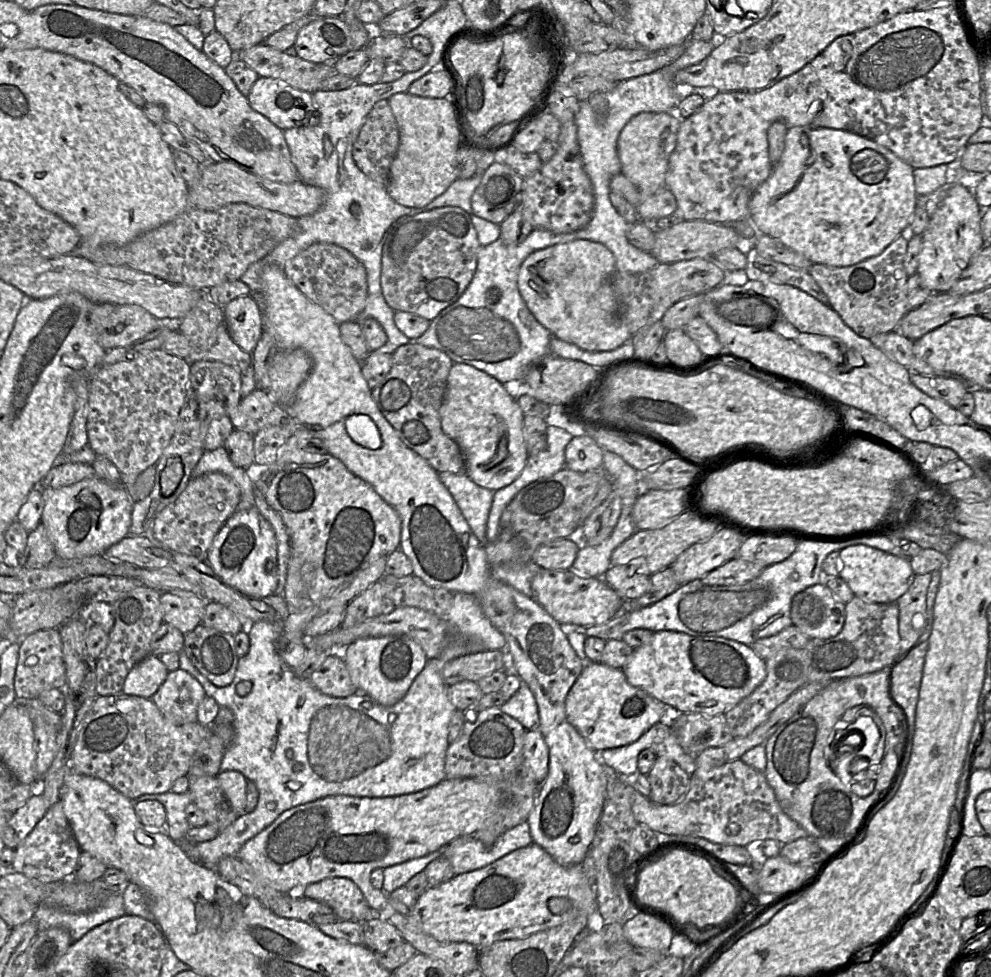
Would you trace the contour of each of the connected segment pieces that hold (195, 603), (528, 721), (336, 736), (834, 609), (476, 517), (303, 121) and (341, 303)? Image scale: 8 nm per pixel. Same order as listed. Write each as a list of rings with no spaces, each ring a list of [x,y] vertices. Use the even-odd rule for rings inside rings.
[[[162,592],[160,603],[163,621],[185,635],[201,624],[207,601],[192,592]]]
[[[522,681],[515,694],[499,708],[517,720],[526,730],[538,727],[539,714],[535,697],[528,685]]]
[[[457,592],[453,594],[453,601],[448,614],[446,615],[446,621],[452,630],[451,638],[449,639],[447,645],[444,647],[440,655],[433,659],[428,659],[425,667],[415,678],[411,684],[409,690],[405,696],[392,706],[383,706],[374,701],[370,696],[364,693],[355,693],[347,697],[333,697],[323,694],[317,690],[308,679],[298,678],[294,669],[301,664],[306,652],[306,637],[294,639],[288,644],[284,644],[283,648],[279,645],[279,639],[283,633],[283,621],[258,621],[252,624],[245,624],[242,630],[246,631],[250,638],[250,648],[248,653],[239,658],[237,669],[233,681],[225,687],[217,687],[211,683],[204,675],[202,675],[197,668],[193,665],[189,657],[186,655],[185,651],[182,649],[179,654],[179,668],[191,674],[203,687],[206,696],[212,697],[218,703],[220,707],[227,707],[231,710],[233,714],[232,725],[234,728],[234,737],[229,746],[226,747],[225,754],[223,756],[222,762],[220,764],[220,771],[234,770],[242,773],[247,780],[255,783],[257,790],[259,792],[258,803],[252,812],[245,813],[239,816],[236,821],[234,821],[230,826],[228,826],[224,831],[220,832],[217,837],[212,840],[204,841],[195,844],[194,851],[197,852],[197,861],[205,866],[215,868],[219,861],[225,857],[237,857],[238,852],[242,846],[251,838],[259,834],[271,823],[273,823],[283,812],[293,808],[295,806],[312,802],[314,800],[324,798],[333,795],[347,795],[347,796],[358,796],[358,797],[392,797],[404,794],[410,794],[414,792],[421,791],[423,789],[435,786],[442,780],[446,779],[445,774],[445,757],[446,751],[449,746],[448,741],[448,726],[456,710],[451,704],[448,695],[447,688],[442,679],[441,672],[445,664],[457,657],[464,656],[467,654],[477,653],[486,650],[501,650],[505,651],[506,641],[504,636],[491,624],[488,618],[484,615],[479,601],[476,596]],[[239,682],[250,682],[252,684],[251,691],[246,696],[239,696],[236,692],[236,686]]]
[[[824,583],[806,588],[791,601],[792,625],[809,639],[836,636],[844,626],[845,616],[845,604]]]
[[[441,472],[439,478],[452,495],[473,534],[485,545],[494,492],[475,484],[466,473]]]
[[[259,77],[248,97],[249,105],[281,130],[315,126],[320,121],[312,93],[274,78]]]
[[[315,243],[289,260],[284,272],[288,279],[337,323],[355,321],[367,301],[367,275],[363,264],[346,249],[328,243]]]

